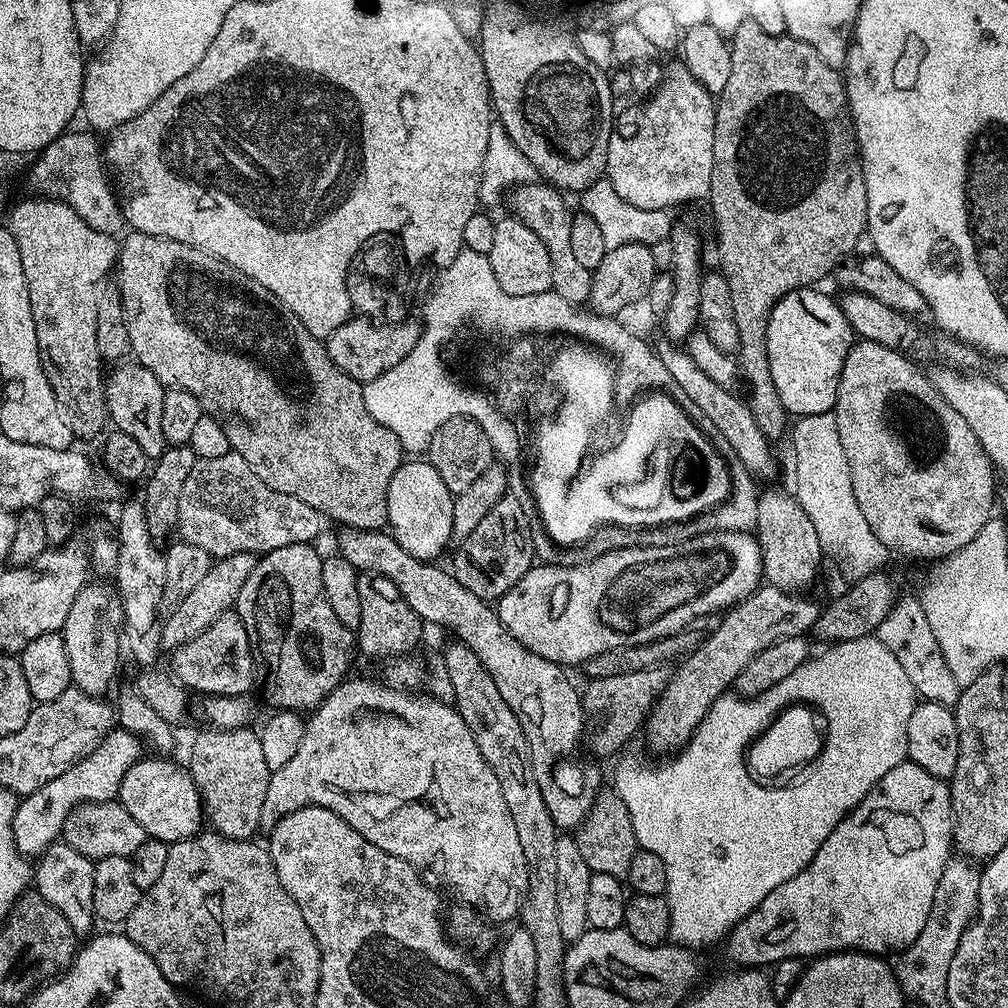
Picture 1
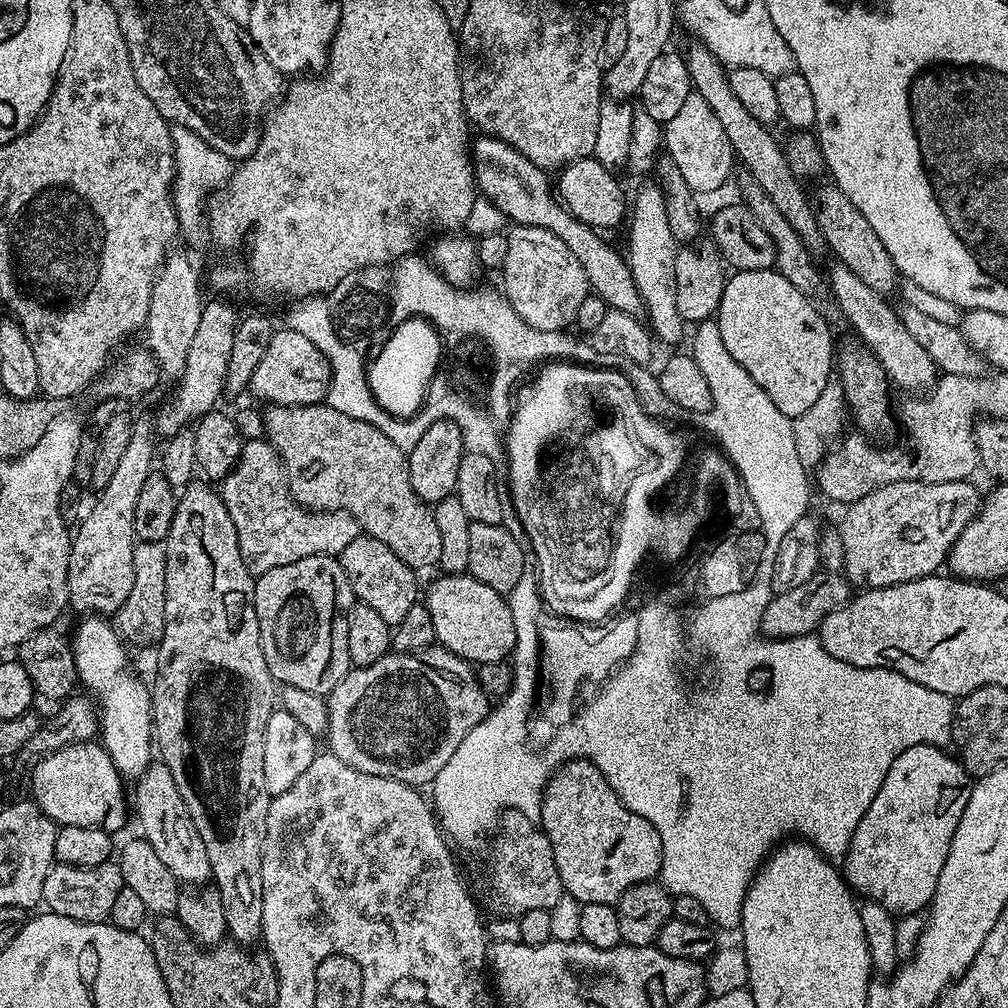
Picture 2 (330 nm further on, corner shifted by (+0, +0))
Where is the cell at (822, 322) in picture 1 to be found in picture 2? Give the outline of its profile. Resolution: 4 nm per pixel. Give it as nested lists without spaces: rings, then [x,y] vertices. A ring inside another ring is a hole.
[[[772,268],[736,270],[725,279],[720,309],[714,317],[734,362],[790,418],[810,410],[834,374],[832,332],[816,306]]]

